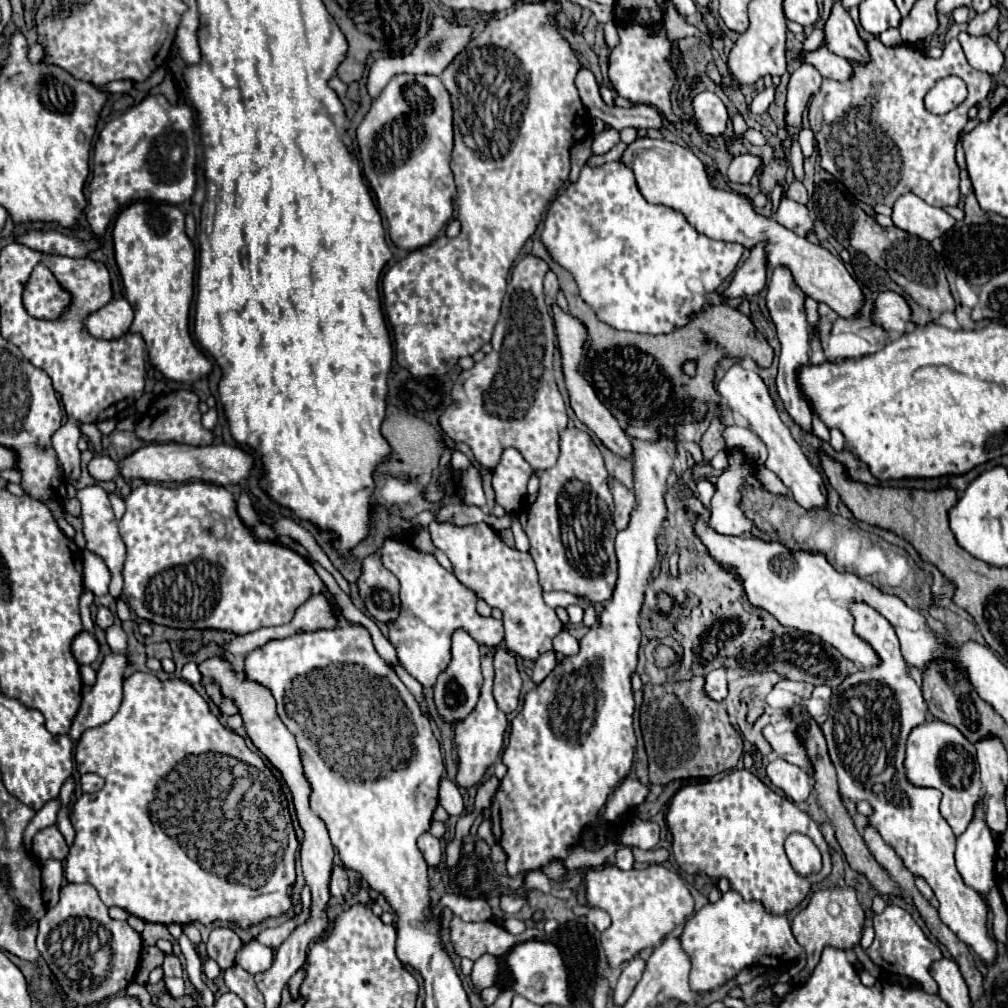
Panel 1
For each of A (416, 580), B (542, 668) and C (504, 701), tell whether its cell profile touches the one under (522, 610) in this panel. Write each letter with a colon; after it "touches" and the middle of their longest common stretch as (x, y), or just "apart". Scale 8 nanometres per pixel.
A: touches (465, 585)
B: touches (540, 654)
C: touches (511, 651)

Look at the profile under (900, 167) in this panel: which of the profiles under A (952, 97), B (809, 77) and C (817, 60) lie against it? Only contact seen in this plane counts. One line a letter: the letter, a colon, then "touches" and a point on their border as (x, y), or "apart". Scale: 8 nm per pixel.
A: touches (951, 109)
B: touches (815, 93)
C: touches (839, 79)

